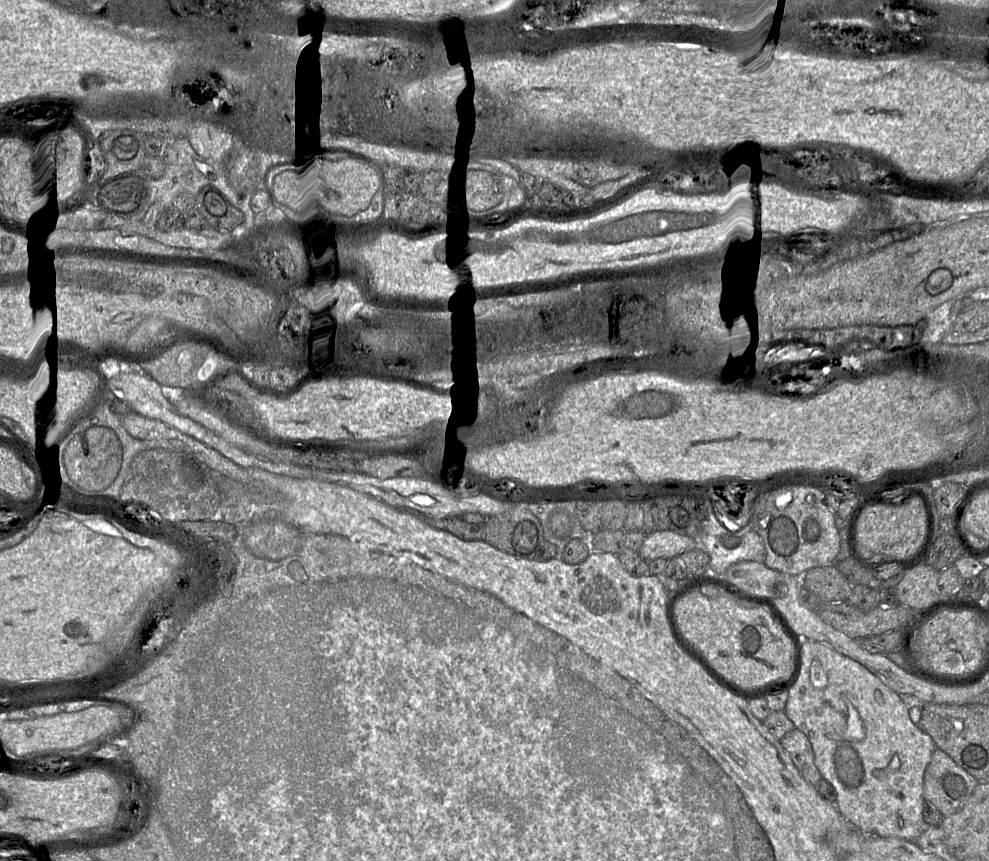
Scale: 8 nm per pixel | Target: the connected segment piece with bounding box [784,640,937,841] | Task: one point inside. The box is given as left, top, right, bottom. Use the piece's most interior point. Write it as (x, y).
(865, 744)

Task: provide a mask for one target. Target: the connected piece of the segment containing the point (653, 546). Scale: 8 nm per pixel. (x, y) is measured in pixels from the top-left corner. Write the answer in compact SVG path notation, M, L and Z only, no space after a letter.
M672 531L647 534L638 553L646 561L678 557L697 546L697 540Z

